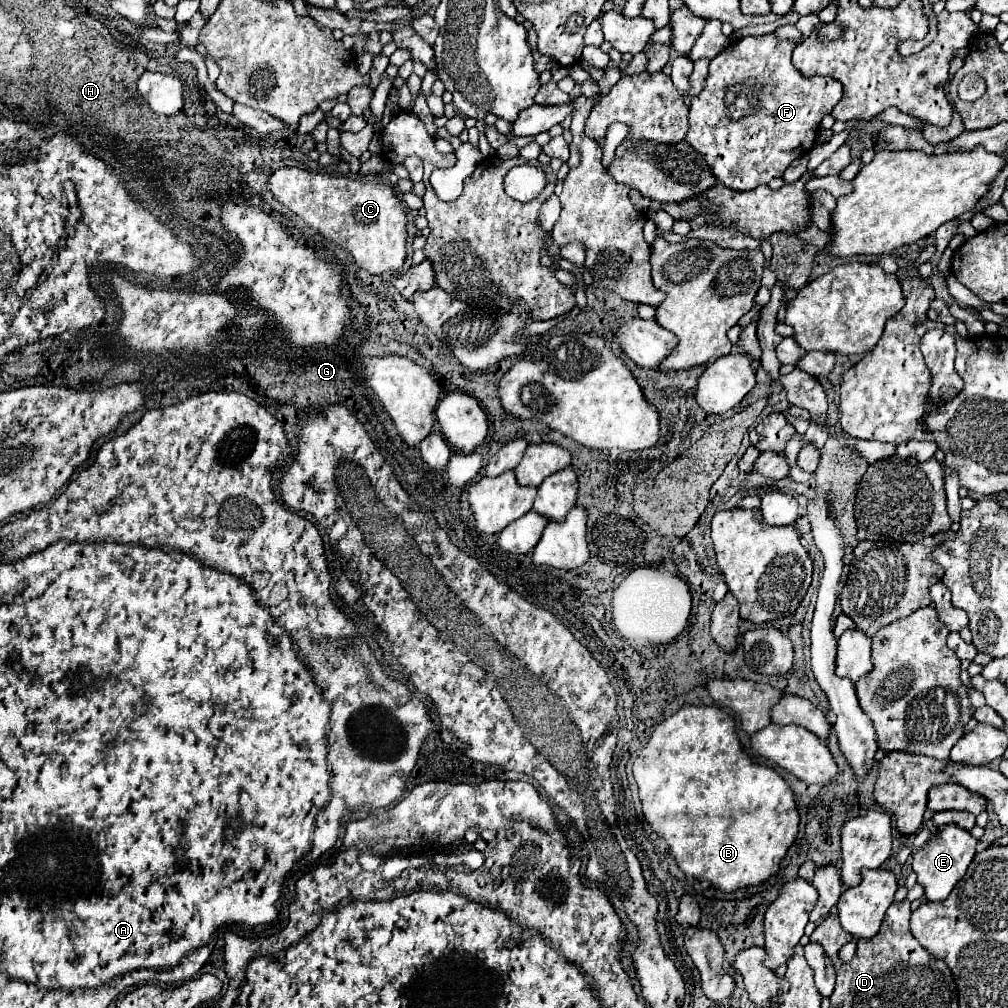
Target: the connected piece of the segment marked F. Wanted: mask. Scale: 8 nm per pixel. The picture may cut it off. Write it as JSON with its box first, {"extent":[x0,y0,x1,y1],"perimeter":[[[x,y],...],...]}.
{"extent":[686,33,842,191],"perimeter":[[[772,33],[768,35],[762,35],[762,37],[744,37],[744,39],[738,39],[734,43],[730,43],[720,55],[716,55],[712,61],[710,61],[710,67],[708,67],[708,77],[706,77],[706,89],[700,91],[700,95],[696,95],[692,99],[692,105],[690,105],[690,113],[688,113],[688,121],[690,121],[690,129],[686,133],[686,141],[704,157],[704,161],[708,163],[712,175],[716,177],[718,183],[722,183],[724,187],[728,189],[734,189],[734,191],[752,191],[760,185],[766,185],[770,179],[774,177],[782,177],[782,173],[786,171],[786,167],[798,159],[798,155],[806,155],[814,143],[816,143],[816,137],[818,137],[818,131],[820,131],[820,121],[824,115],[828,115],[832,111],[832,107],[840,101],[842,97],[842,85],[832,79],[832,77],[822,77],[822,75],[816,75],[816,77],[804,77],[790,61],[790,55],[792,55],[792,49],[796,47],[794,41],[778,41]]]}

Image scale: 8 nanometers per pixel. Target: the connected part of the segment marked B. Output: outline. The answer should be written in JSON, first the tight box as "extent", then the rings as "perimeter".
{"extent":[632,705,798,893],"perimeter":[[[684,705],[680,711],[654,727],[654,733],[632,765],[638,783],[644,817],[666,843],[678,867],[708,881],[712,887],[732,893],[758,885],[774,877],[780,863],[798,835],[798,809],[786,781],[772,769],[756,765],[740,747],[734,731],[734,719],[720,707]]]}

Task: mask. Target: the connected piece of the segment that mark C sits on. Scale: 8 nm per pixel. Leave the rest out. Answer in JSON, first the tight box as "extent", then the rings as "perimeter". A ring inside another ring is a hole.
{"extent":[268,167,406,275],"perimeter":[[[282,167],[268,179],[274,197],[324,237],[346,245],[358,267],[372,275],[400,271],[406,259],[406,213],[392,187],[382,181],[356,181],[326,173]]]}

